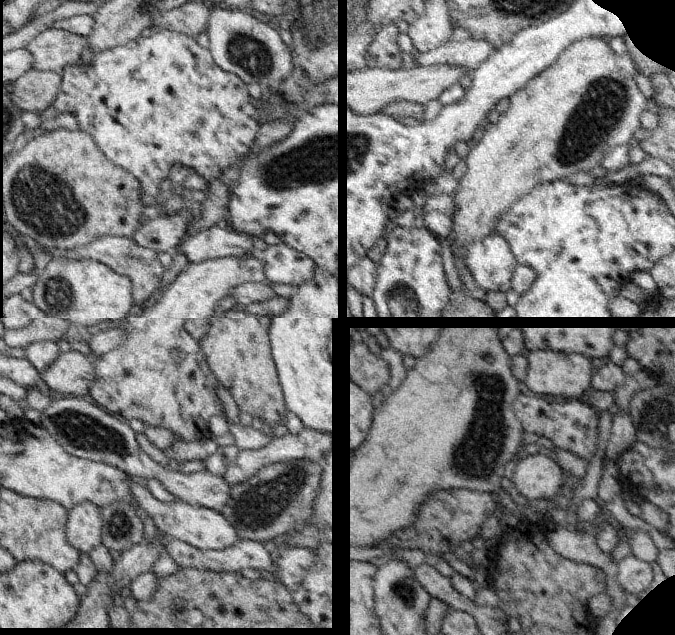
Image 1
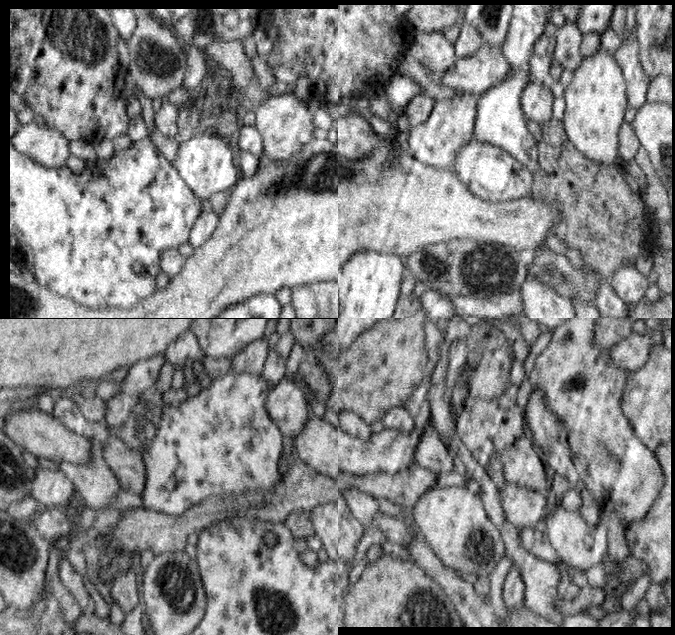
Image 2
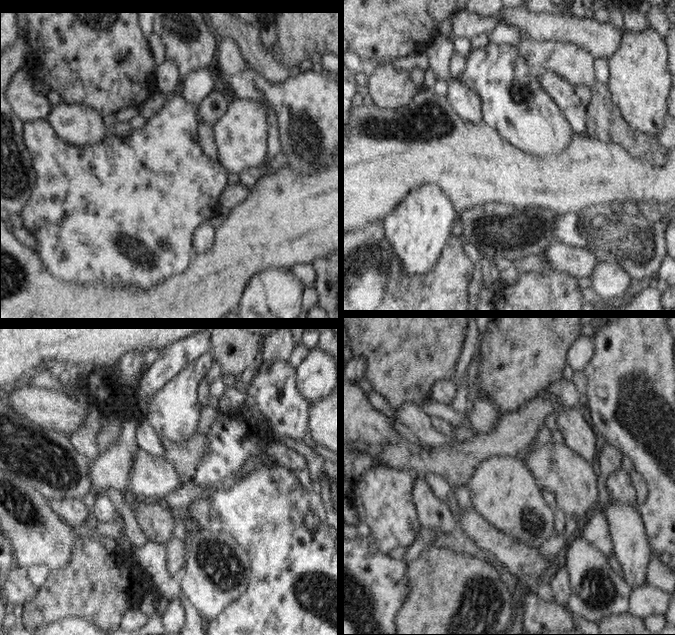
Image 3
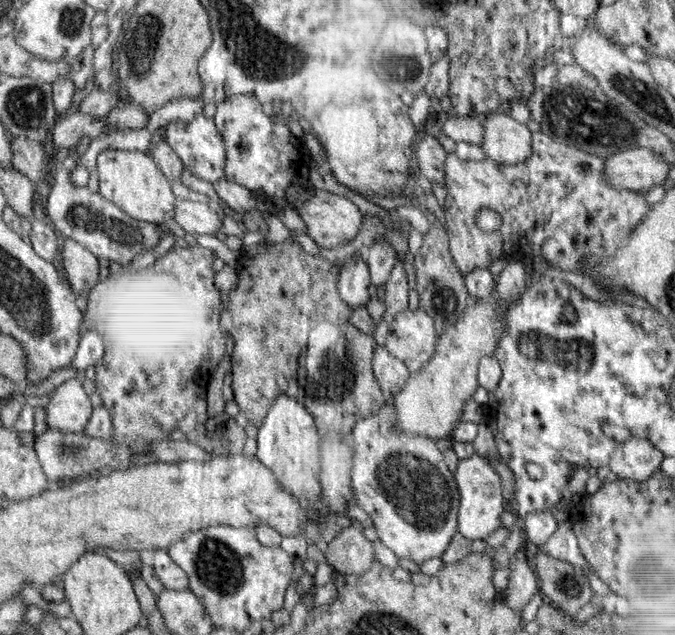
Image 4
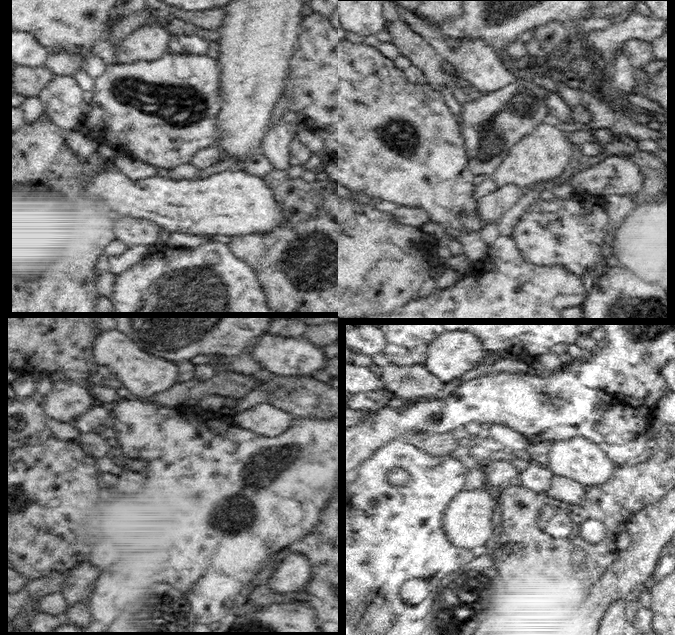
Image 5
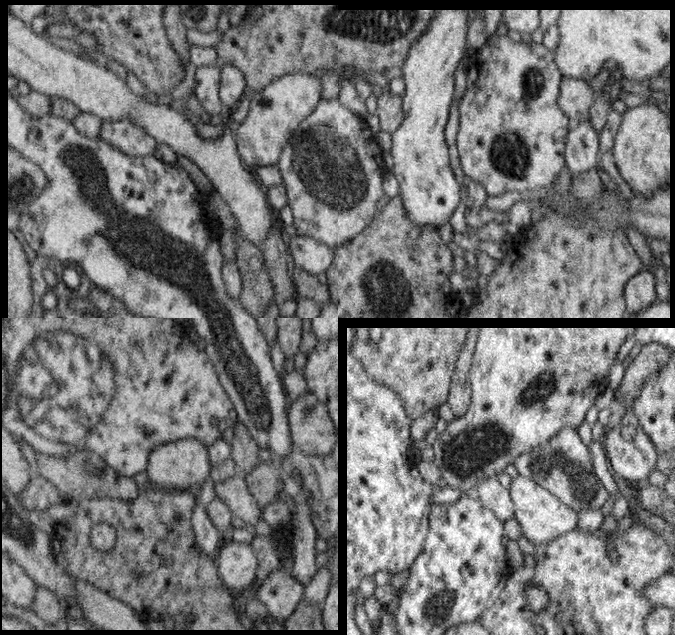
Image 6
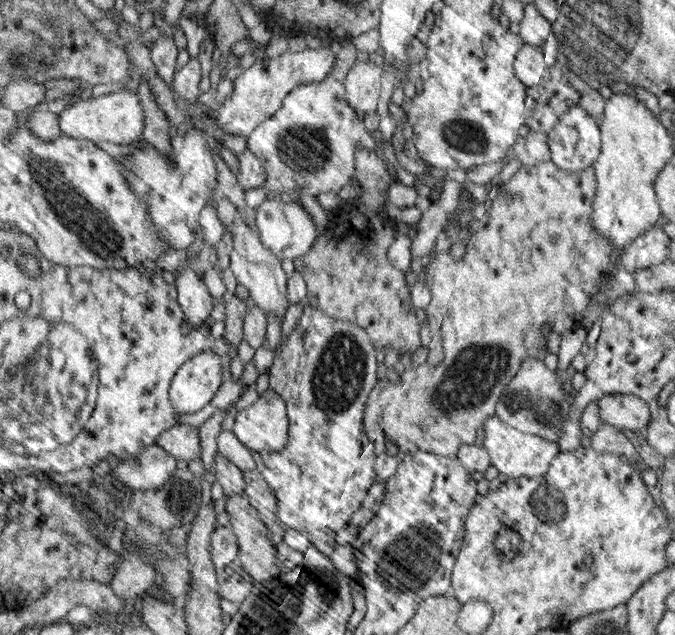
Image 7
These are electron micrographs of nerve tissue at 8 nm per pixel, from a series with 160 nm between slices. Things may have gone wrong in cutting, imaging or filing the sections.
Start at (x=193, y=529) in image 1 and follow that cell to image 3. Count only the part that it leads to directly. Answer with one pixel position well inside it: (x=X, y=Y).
(x=608, y=280)

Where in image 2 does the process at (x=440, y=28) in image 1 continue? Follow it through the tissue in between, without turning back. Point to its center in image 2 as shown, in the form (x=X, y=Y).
(x=51, y=488)

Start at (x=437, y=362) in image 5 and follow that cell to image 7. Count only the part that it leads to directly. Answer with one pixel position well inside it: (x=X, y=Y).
(x=263, y=427)

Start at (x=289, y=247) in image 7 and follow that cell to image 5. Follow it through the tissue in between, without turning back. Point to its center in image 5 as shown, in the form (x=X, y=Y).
(x=279, y=355)

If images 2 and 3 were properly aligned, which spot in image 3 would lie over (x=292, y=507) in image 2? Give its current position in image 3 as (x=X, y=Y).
(x=331, y=490)

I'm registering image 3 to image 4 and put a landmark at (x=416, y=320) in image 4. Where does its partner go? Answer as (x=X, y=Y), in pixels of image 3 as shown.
(x=262, y=310)

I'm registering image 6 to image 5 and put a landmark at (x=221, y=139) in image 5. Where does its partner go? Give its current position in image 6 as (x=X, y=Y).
(x=493, y=186)

